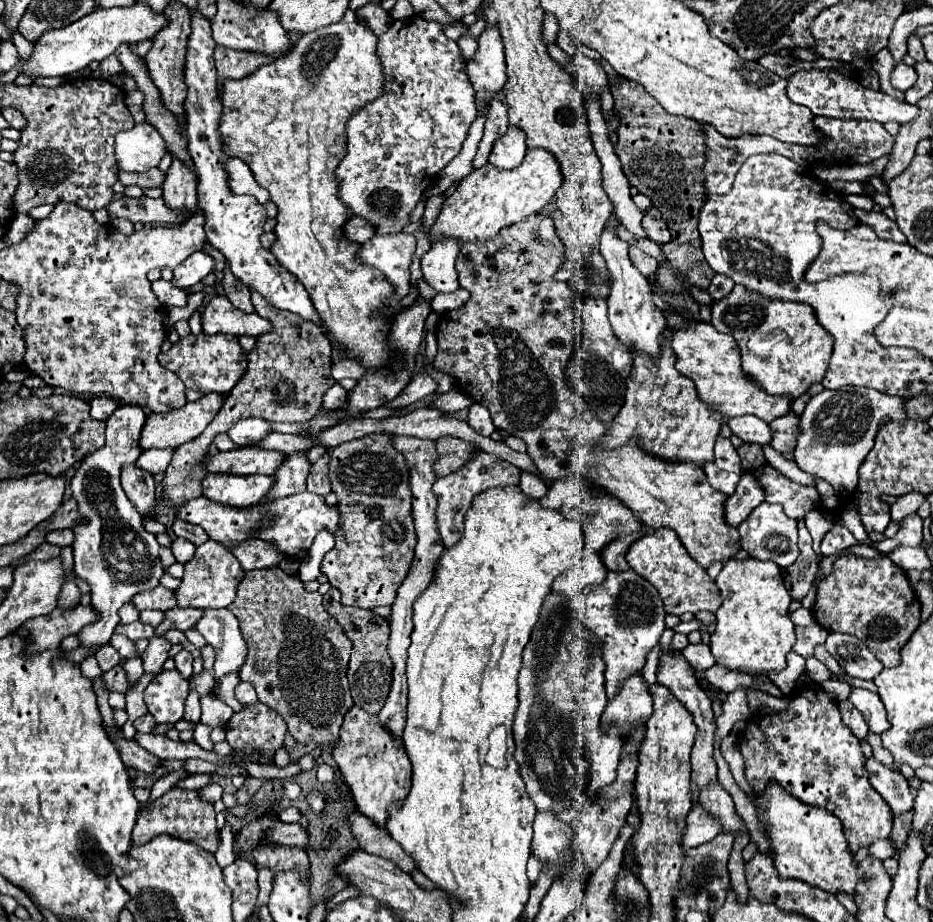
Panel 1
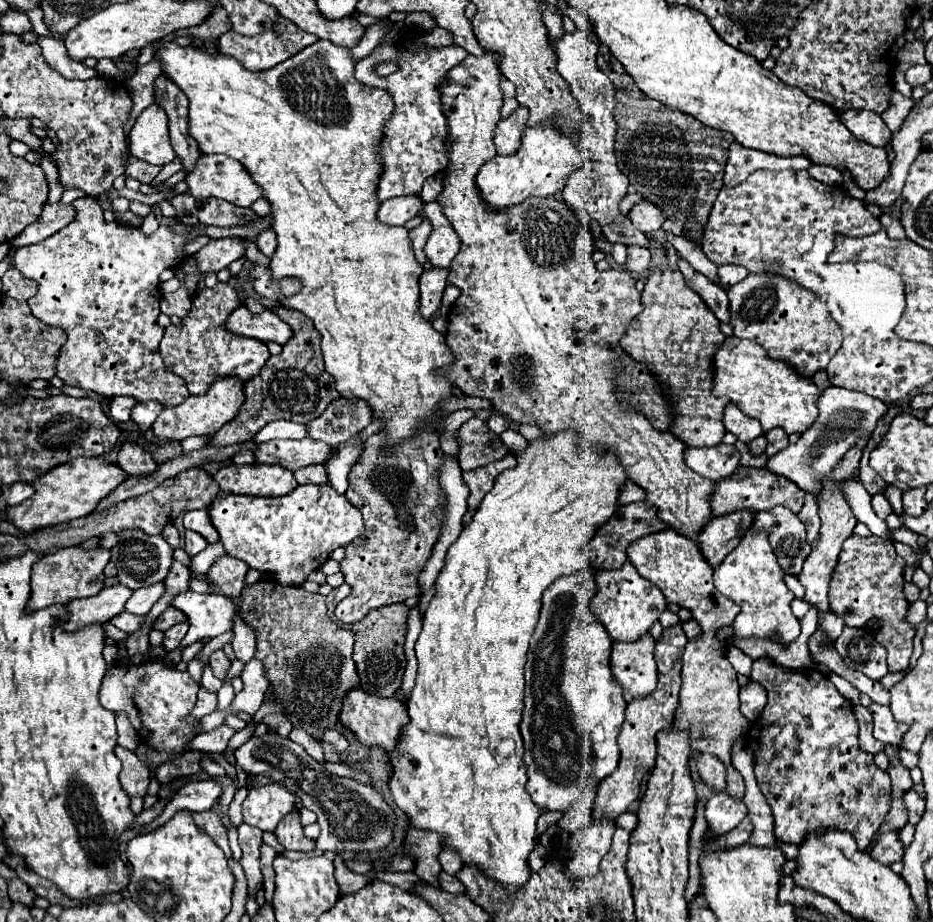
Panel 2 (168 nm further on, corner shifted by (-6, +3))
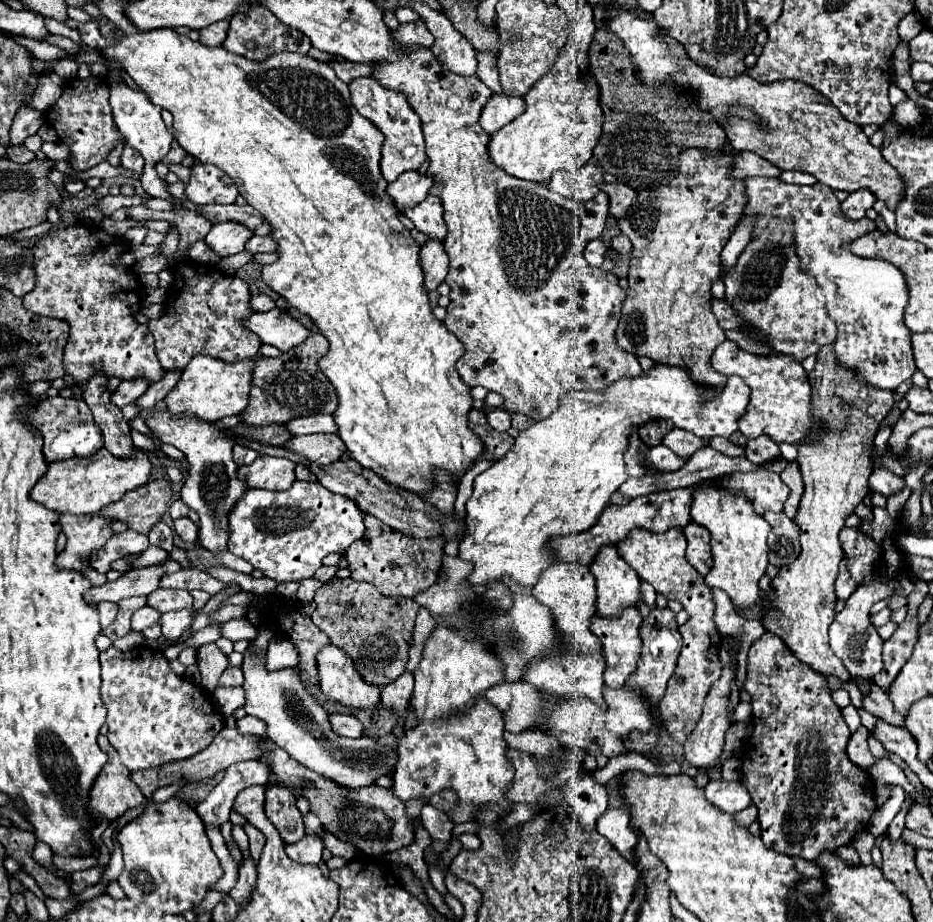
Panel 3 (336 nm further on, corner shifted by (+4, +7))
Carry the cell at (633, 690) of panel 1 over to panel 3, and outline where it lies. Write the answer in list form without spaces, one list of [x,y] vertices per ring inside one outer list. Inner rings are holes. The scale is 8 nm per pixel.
[[[634,605],[626,607],[620,615],[614,615],[614,617],[602,617],[602,615],[594,615],[592,617],[592,633],[600,639],[600,645],[602,645],[602,653],[604,653],[604,659],[606,659],[606,671],[604,671],[604,683],[610,685],[610,687],[622,687],[630,673],[634,673],[634,665],[638,663],[638,653],[640,653],[640,623],[642,623],[642,617],[638,613],[638,609]]]

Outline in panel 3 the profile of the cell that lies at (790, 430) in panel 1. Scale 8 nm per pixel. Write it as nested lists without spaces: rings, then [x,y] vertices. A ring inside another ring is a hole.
[[[756,437],[746,443],[746,457],[754,465],[766,465],[780,459],[780,449],[774,441],[770,441],[770,437]]]

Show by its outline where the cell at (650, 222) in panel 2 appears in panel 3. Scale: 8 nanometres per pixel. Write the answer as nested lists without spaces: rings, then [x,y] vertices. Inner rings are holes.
[[[602,183],[600,191],[604,191],[610,199],[610,213],[618,219],[626,215],[626,209],[630,207],[630,203],[634,203],[634,189],[628,187],[626,183]]]

